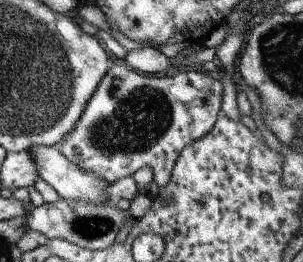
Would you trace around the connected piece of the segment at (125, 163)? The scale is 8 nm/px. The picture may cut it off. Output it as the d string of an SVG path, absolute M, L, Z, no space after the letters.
M120 61L117 64L113 64L107 69L107 72L103 75L103 78L99 81L97 88L93 91L91 98L87 101L87 104L83 107L81 116L78 121L75 122L73 128L62 138L62 140L56 144L57 150L65 157L69 162L75 163L81 170L92 172L98 177L111 184L123 176L132 175L135 170L142 166L149 166L153 171L153 181L159 187L164 187L170 179L170 172L172 171L174 162L179 156L179 153L183 148L199 140L203 135L206 135L215 124L217 118L217 112L220 112L221 106L221 93L222 85L221 81L213 80L209 76L205 76L200 72L189 70L187 72L179 72L173 74L173 76L145 76L143 73L135 72L131 70L125 62Z

